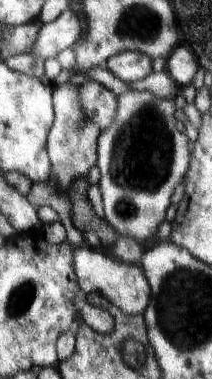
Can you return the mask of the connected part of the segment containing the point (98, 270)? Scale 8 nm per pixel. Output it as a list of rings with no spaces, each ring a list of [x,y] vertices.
[[[90,246],[73,248],[74,267],[80,291],[87,294],[103,294],[111,303],[118,306],[125,314],[137,316],[144,313],[150,301],[150,285],[140,265],[127,264],[123,261],[112,260]]]

